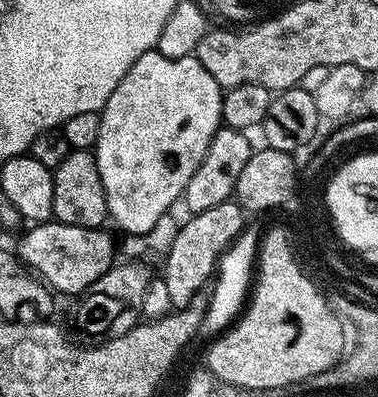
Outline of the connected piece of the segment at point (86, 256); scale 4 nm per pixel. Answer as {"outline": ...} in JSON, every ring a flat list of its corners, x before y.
{"outline":[[57,220,40,222,29,227,30,231,19,240,16,253,22,265,41,278,51,291,81,296,87,288,108,272,114,258,114,242,105,229,89,230,69,226]]}

